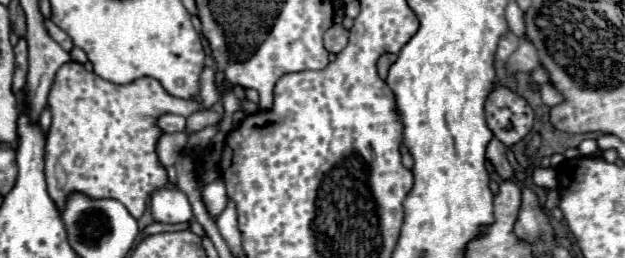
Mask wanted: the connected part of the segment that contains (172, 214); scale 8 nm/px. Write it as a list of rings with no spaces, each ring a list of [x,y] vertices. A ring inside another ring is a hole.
[[[166,186],[162,190],[156,190],[150,200],[152,206],[152,216],[156,222],[166,222],[166,224],[180,224],[188,222],[190,230],[198,236],[204,236],[202,226],[196,221],[192,204],[188,196],[176,188],[176,186]]]

